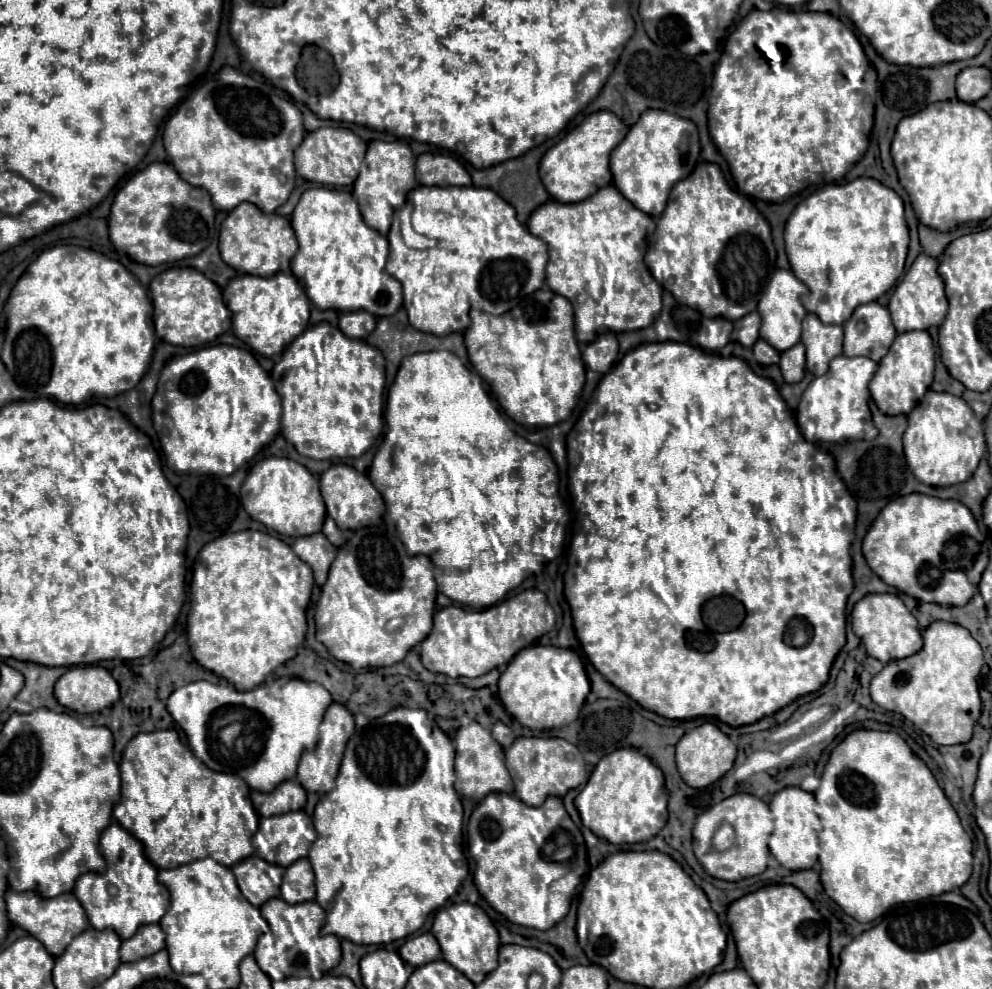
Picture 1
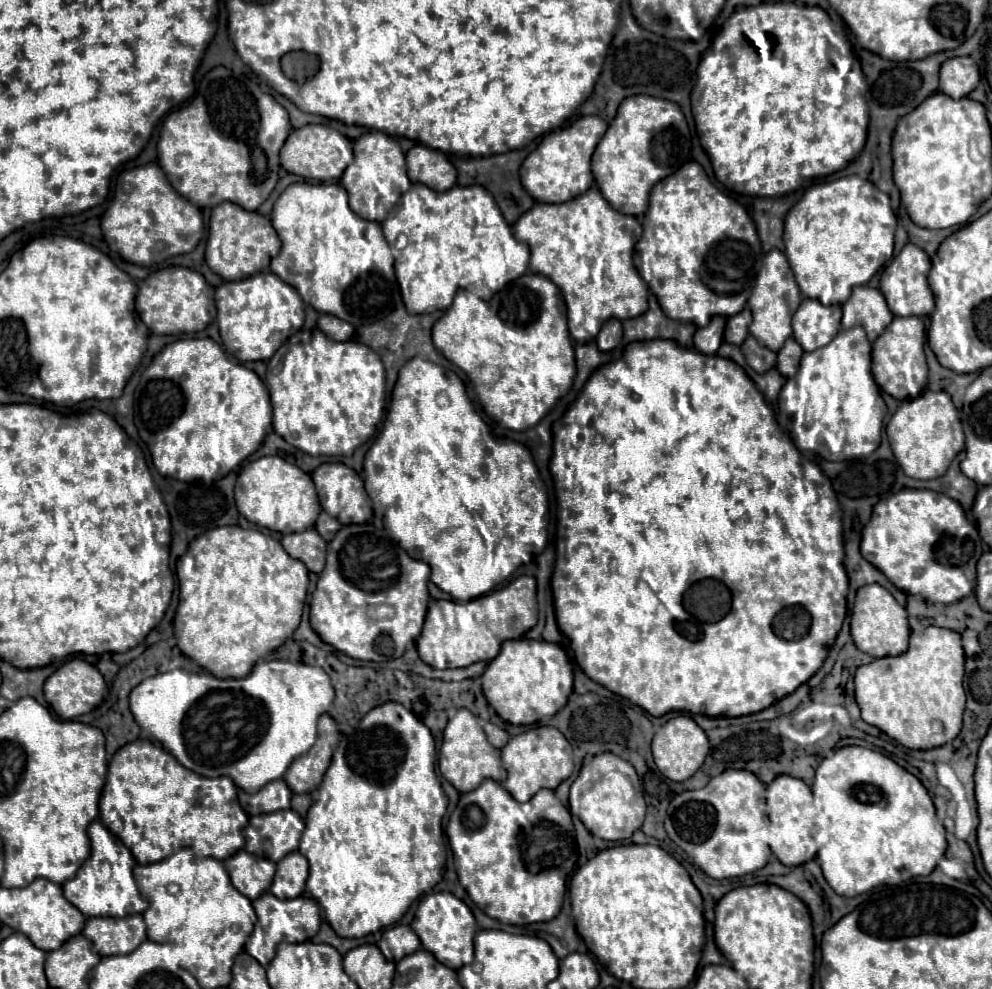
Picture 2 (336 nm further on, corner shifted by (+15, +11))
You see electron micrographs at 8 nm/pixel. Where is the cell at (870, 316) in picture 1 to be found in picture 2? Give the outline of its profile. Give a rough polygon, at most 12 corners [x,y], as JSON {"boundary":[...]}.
{"boundary":[[855,287],[843,329],[861,325],[875,341],[893,315],[879,289]]}

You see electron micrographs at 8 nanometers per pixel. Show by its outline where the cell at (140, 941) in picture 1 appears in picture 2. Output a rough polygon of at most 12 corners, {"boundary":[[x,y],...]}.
{"boundary":[[143,915],[87,919],[99,955],[125,955],[147,939]]}

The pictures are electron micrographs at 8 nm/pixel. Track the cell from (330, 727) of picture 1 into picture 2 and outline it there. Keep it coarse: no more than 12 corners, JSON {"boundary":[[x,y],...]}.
{"boundary":[[325,713],[317,743],[283,777],[293,793],[313,793],[339,741]]}

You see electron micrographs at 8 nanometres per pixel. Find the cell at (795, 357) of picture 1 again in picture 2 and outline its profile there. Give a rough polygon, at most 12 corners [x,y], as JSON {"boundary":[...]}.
{"boundary":[[789,337],[777,353],[777,371],[793,377],[803,355],[801,345]]}

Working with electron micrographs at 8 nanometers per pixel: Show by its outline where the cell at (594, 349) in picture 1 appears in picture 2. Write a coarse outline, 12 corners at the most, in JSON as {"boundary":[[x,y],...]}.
{"boundary":[[609,319],[597,335],[599,351],[611,351],[619,345],[621,321]]}

